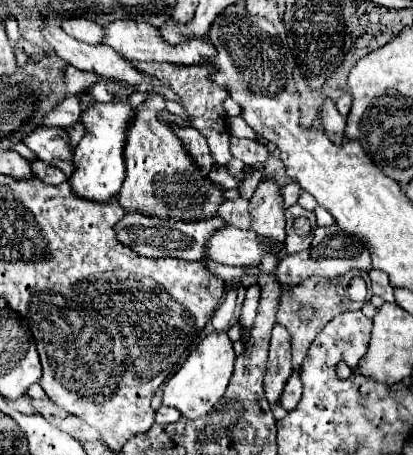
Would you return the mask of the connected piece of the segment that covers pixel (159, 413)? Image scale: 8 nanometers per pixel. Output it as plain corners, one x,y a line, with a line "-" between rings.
160,407
154,413
156,423
172,423
172,421
178,421
178,419
180,419
180,413
176,409
170,409
170,407

